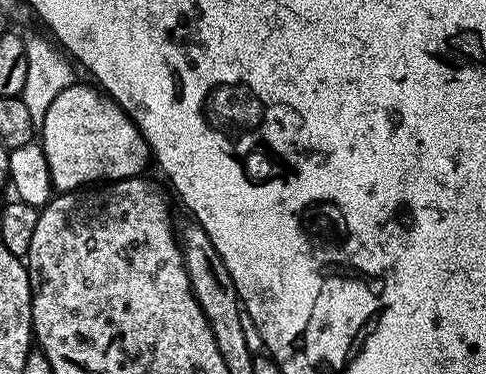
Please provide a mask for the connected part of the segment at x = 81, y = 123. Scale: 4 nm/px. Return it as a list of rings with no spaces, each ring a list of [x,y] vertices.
[[[75,81],[71,87],[64,89],[52,105],[48,105],[48,113],[40,124],[40,142],[44,149],[44,157],[48,157],[48,173],[52,173],[52,185],[55,192],[76,191],[103,181],[133,179],[141,176],[146,162],[151,162],[150,147],[140,133],[140,129],[131,121],[126,112],[103,93],[97,86]]]

